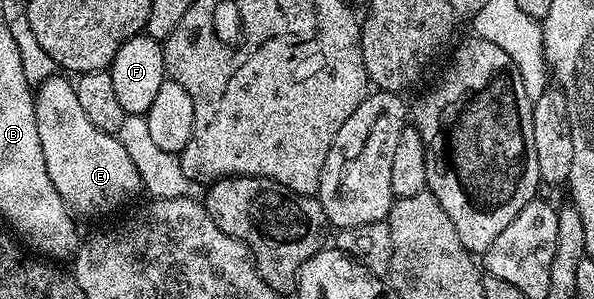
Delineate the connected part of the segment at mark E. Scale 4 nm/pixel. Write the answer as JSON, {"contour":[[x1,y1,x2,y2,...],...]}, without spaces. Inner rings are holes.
{"contour":[[53,76,45,79,35,87,34,97,36,100,36,119,38,120,38,140,42,144,42,156,46,156,46,172,50,176,50,181,54,183,54,192,58,192,58,196,62,196,62,200,72,211,73,215,80,214,108,214,111,210,119,208,123,202,128,202,136,193,141,193,142,187,140,177,138,176,138,168,134,168,134,160,130,160,130,156,126,156,126,148,122,148,119,137,115,134,107,134,102,132,102,128,94,128,94,123,86,116,86,111,80,107,78,96,76,95,75,85,71,81,60,78,64,76]]}

